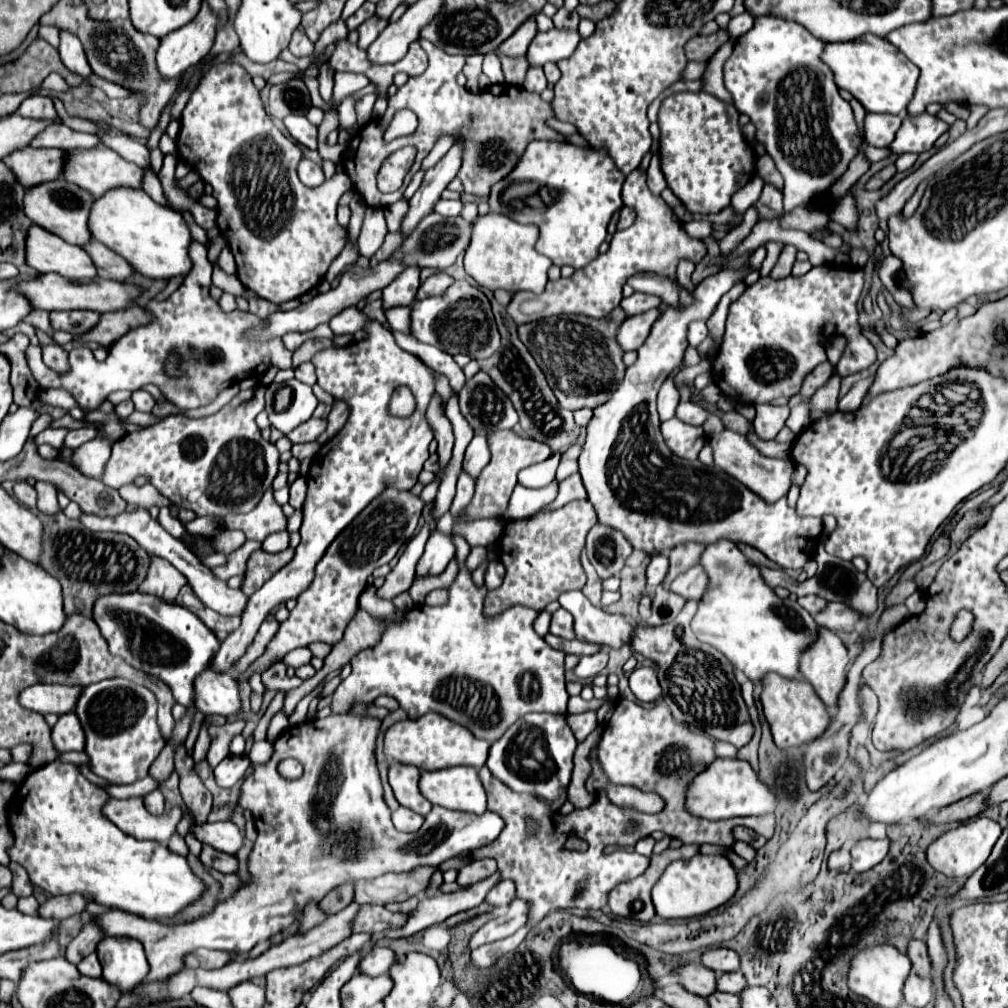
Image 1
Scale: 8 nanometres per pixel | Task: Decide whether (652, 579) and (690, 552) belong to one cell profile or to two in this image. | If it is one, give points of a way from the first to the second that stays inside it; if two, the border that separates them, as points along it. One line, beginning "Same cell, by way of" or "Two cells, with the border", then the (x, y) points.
Two cells, with the border (662, 586), (663, 579), (667, 576), (667, 573), (669, 572), (669, 558), (667, 556), (667, 553)

